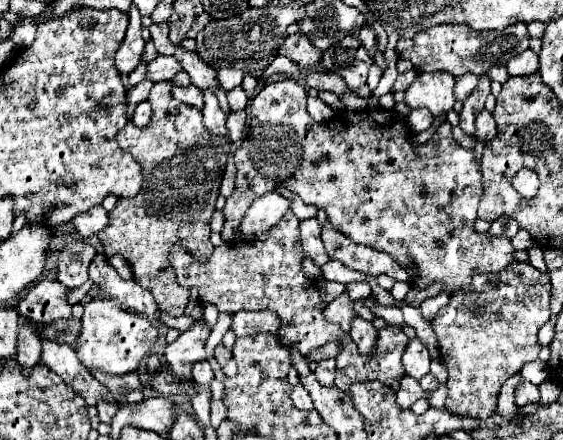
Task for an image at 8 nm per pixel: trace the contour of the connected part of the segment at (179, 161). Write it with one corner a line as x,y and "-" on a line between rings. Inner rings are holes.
172,81
154,83
148,103
152,105
152,119
146,127
136,129
126,125
118,135
118,145
132,153
142,165
144,183
136,197
120,199
110,213
110,225
106,225
98,239
104,255
120,255
128,259
134,281
140,287
152,291
160,311
172,317
180,317
188,305
190,289
182,287
170,265
172,247
180,245
204,263
214,247
210,243
210,217
218,197
218,187
228,157
228,139
208,133
202,125
202,113
196,107
188,107
172,97

